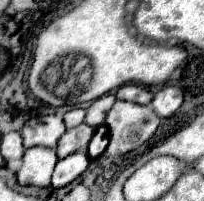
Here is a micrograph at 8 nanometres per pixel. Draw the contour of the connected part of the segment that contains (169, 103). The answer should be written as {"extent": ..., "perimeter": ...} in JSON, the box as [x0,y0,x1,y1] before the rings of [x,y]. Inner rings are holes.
{"extent":[150,86,182,118],"perimeter":[[[164,86],[154,94],[150,106],[160,118],[170,118],[182,106],[182,90],[178,86]]]}

